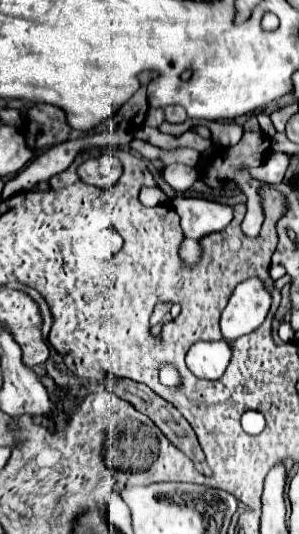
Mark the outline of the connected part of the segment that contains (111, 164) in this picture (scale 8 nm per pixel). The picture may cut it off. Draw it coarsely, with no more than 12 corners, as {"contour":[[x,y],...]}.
{"contour":[[114,155],[84,161],[78,177],[94,187],[112,189],[122,175]]}

